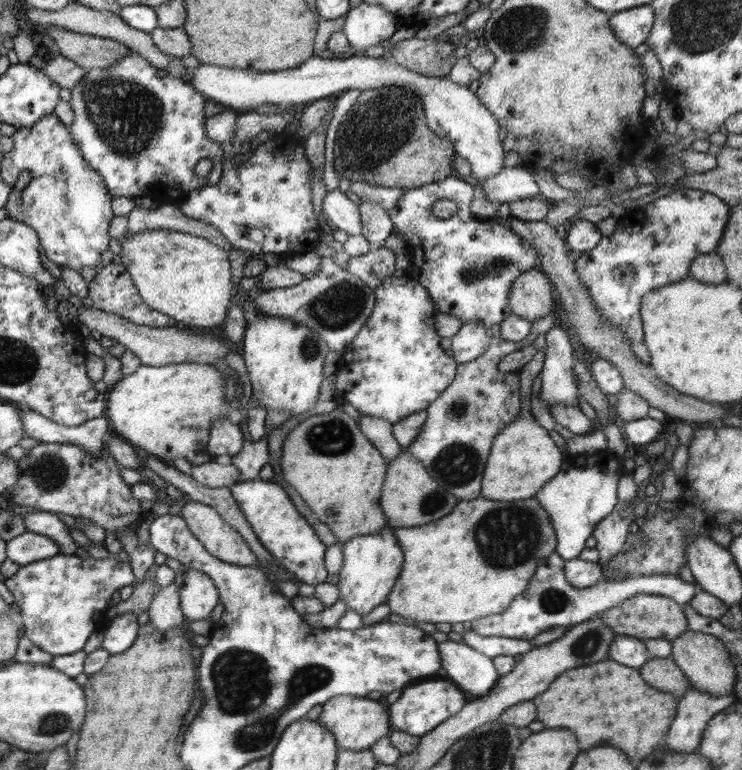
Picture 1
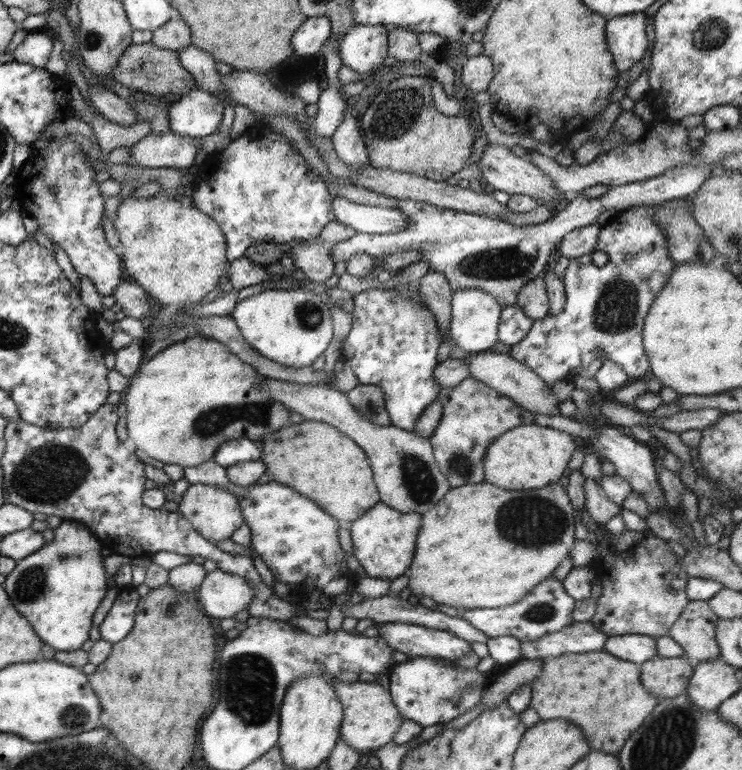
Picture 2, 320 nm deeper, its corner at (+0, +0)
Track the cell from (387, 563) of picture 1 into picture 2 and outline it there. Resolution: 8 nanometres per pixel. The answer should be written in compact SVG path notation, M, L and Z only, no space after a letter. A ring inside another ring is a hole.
M382 501L363 513L354 523L347 525L354 545L353 554L369 577L395 579L409 570L420 531L420 518L416 512L398 512Z

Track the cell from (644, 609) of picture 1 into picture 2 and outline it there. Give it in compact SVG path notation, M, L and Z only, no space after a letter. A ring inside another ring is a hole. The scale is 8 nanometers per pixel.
M591 523L586 530L596 534L593 544L598 550L591 569L602 582L602 595L591 618L594 626L608 637L668 635L670 627L689 603L686 584L690 576L683 571L679 556L672 551L668 541L654 535L649 529L641 532L625 529L622 534L614 535L604 524Z

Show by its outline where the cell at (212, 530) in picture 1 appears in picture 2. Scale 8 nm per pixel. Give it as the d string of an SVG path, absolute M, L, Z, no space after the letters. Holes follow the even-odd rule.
M191 484L184 492L184 496L178 502L179 514L186 518L192 528L200 533L207 541L216 544L219 540L231 538L244 523L242 509L238 499L228 490L222 490L220 486L208 486L208 484Z

